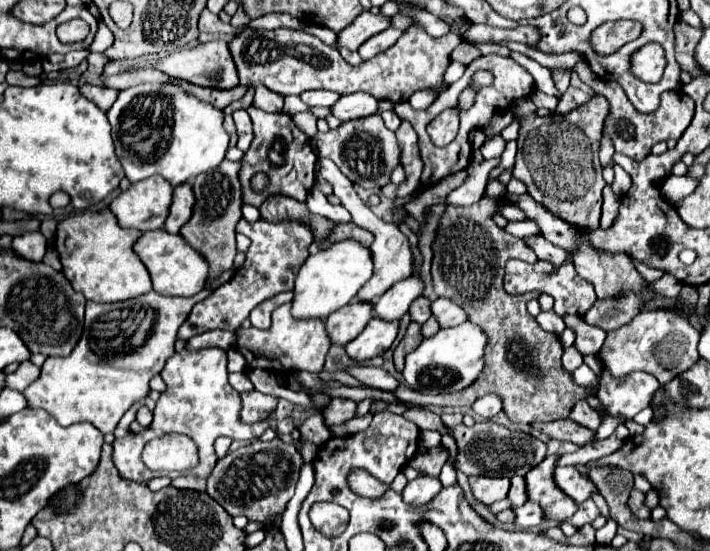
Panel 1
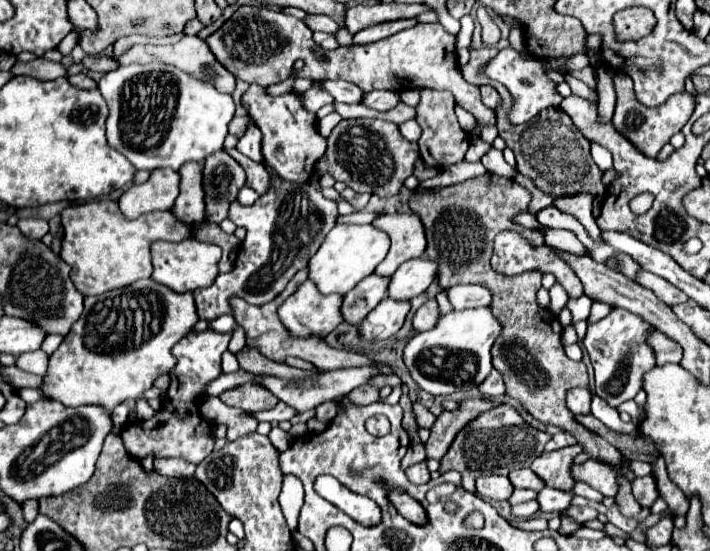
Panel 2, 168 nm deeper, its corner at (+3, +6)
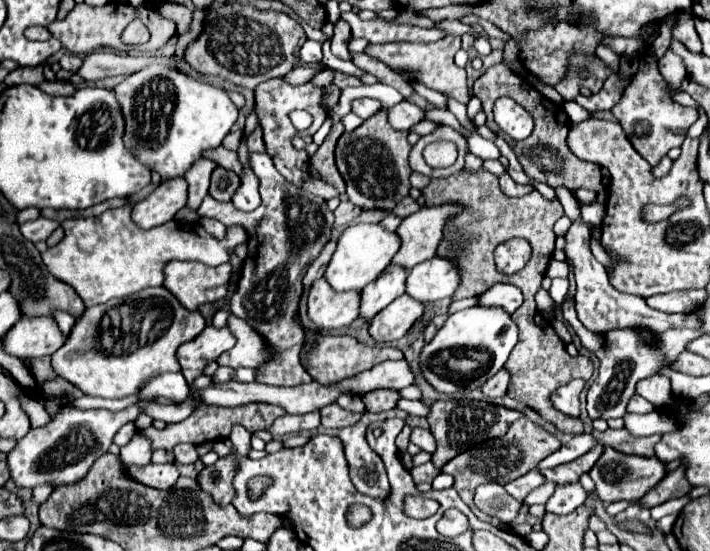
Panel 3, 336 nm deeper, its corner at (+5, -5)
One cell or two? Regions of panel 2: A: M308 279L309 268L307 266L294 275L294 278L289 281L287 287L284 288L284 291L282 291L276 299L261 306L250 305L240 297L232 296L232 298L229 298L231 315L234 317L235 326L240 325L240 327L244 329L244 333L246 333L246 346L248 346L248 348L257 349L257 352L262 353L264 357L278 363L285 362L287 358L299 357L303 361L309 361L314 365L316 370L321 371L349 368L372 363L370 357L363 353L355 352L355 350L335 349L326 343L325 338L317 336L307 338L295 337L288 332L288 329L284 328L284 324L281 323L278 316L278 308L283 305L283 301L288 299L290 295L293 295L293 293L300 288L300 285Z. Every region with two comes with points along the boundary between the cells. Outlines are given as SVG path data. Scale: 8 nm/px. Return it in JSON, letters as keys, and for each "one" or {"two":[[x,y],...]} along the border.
{"A":"one"}

